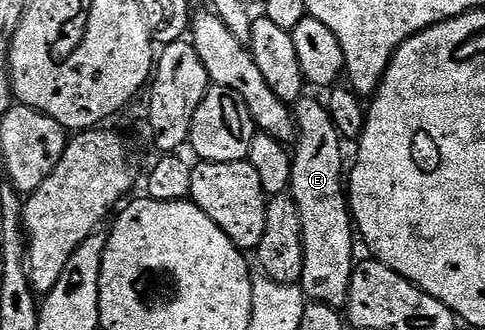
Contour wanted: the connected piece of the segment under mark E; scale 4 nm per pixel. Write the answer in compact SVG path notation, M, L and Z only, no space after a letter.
M304 97L294 104L293 127L297 134L293 139L295 151L293 147L289 194L297 205L301 229L305 233L305 274L301 286L310 302L343 309L347 306L351 272L356 262L351 252L353 220L345 194L345 143L333 125L331 114L320 100L318 103L315 99Z

